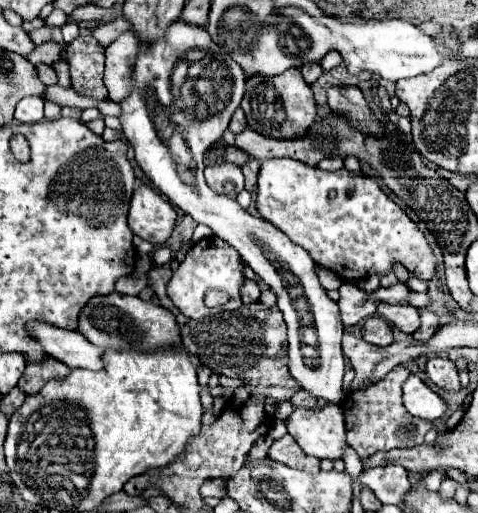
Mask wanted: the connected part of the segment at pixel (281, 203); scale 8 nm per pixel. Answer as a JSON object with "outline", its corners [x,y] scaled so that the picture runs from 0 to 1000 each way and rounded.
{"outline":[[[559,310],[546,318],[533,396],[550,427],[592,446],[592,454],[630,478],[667,520],[697,528],[713,552],[743,552],[776,536],[801,540],[822,528],[826,513],[839,513],[856,532],[868,532],[889,548],[910,536],[914,505],[885,450],[822,388],[810,384],[810,376],[789,361],[780,345],[734,337],[722,326],[709,333],[676,333],[667,326],[646,326],[613,310]]]}

